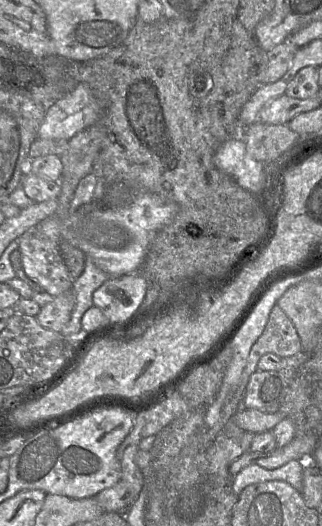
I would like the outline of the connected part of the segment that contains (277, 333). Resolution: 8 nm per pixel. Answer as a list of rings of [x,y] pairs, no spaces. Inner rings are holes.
[[[276,304],[263,333],[250,350],[245,372],[250,376],[256,372],[260,358],[267,353],[274,353],[284,358],[301,351],[303,351],[301,339],[295,326]]]

